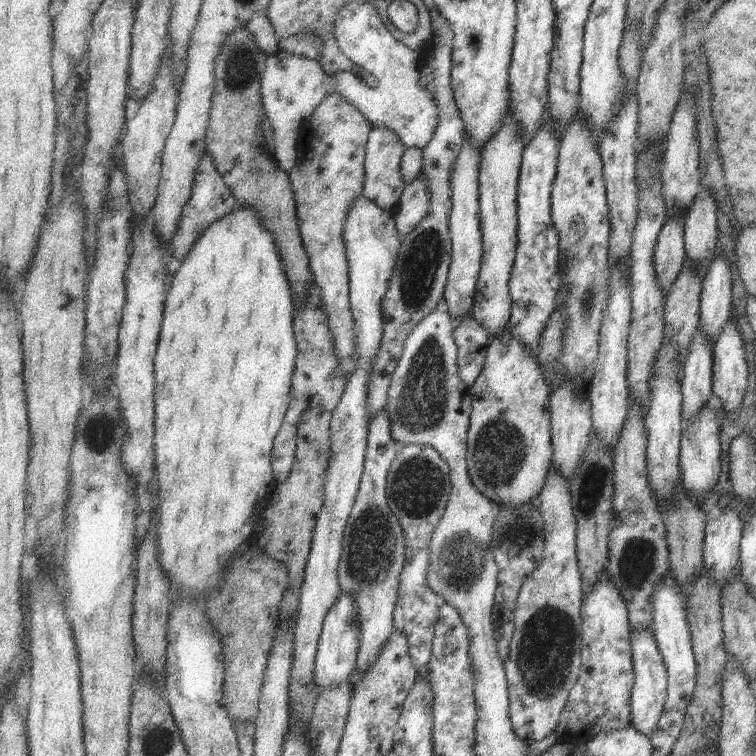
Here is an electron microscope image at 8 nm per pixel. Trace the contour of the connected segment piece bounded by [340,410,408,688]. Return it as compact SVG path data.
M381 410L379 414L372 416L370 422L370 434L368 438L368 452L364 467L364 476L360 486L360 492L353 506L352 515L350 516L348 527L345 530L344 552L340 564L340 588L345 592L355 594L357 598L357 608L360 609L361 624L361 648L357 660L357 669L351 677L350 684L352 688L359 686L359 680L369 672L373 667L373 662L381 656L381 650L385 644L389 643L393 632L396 630L394 613L396 612L397 602L400 597L401 572L404 572L405 560L405 534L400 521L392 512L388 502L388 475L397 459L399 452L403 449L403 444L399 444L393 438L393 422L387 410Z

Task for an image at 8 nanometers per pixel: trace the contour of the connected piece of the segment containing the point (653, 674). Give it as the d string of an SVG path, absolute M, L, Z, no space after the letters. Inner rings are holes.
M652 628L645 630L632 630L633 664L636 673L636 684L632 691L632 726L639 732L649 735L656 731L661 710L666 698L667 674L661 654L657 651L655 634Z

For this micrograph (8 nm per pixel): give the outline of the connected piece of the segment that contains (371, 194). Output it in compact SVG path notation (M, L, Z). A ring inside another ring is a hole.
M374 125L372 127L372 135L368 140L366 184L363 196L379 205L380 208L389 211L393 207L399 208L406 188L407 183L402 174L402 161L407 147L397 132L393 132L391 128L381 128L381 126Z

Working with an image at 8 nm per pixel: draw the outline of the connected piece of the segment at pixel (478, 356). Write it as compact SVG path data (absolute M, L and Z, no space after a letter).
M472 313L460 319L456 329L456 344L460 349L460 378L471 388L484 372L491 338L489 330Z

